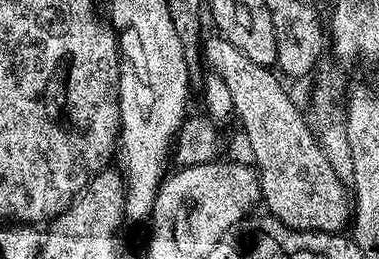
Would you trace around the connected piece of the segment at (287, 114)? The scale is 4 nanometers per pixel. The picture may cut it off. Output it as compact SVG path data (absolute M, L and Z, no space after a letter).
M220 36L204 39L203 62L208 69L210 66L221 77L218 78L220 85L226 86L231 92L236 121L241 121L245 138L249 141L249 150L253 153L251 162L257 171L257 180L261 183L260 201L263 206L265 202L266 208L269 209L266 211L293 230L316 230L318 234L336 234L344 231L351 222L350 187L336 176L306 115L297 111L296 104L281 87L282 79L276 73L273 75L273 70L268 65L261 65L249 59L235 44L231 44L230 40Z

